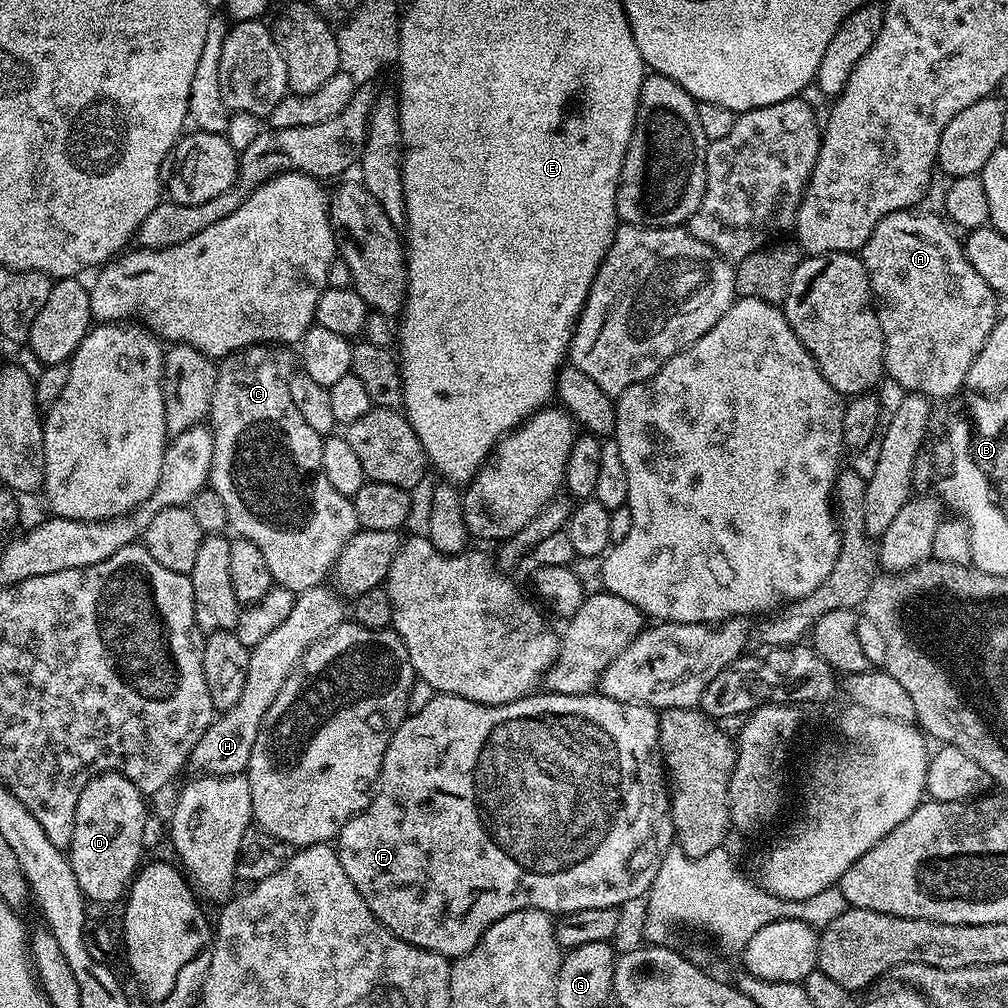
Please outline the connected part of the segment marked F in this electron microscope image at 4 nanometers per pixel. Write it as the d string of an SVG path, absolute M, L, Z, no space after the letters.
M545 691L543 693L544 696L540 695L523 696L521 700L515 700L509 704L479 704L478 702L470 702L466 698L437 694L424 709L405 716L403 722L398 726L394 738L390 738L390 746L386 746L380 779L375 785L374 795L369 799L368 805L357 816L351 816L346 822L346 826L342 826L339 836L334 841L334 847L338 858L342 862L342 870L346 870L347 876L350 877L350 882L354 882L354 890L358 890L358 894L362 894L362 899L366 901L366 906L370 906L374 918L378 918L378 922L382 922L382 926L389 928L398 938L402 938L419 948L425 948L431 952L455 958L457 956L465 956L480 941L481 934L490 926L494 926L494 922L498 922L498 918L506 918L506 914L514 914L518 910L537 908L549 914L563 914L565 912L573 912L574 910L620 908L625 906L624 904L630 903L631 900L638 899L639 896L640 899L647 897L654 878L660 869L660 859L674 844L672 805L668 803L668 785L660 755L657 709L638 706L630 702L618 702L614 698L606 698L599 694L567 696L566 694Z

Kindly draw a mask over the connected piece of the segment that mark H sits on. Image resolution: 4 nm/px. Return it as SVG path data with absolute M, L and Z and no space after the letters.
M324 584L296 593L294 610L290 610L290 615L267 638L262 638L262 642L258 642L258 646L250 649L246 686L242 686L242 694L238 698L238 702L234 706L230 706L230 710L219 713L213 719L212 725L202 734L202 738L198 738L198 746L194 746L190 761L191 767L197 768L195 770L197 773L209 776L235 776L247 769L250 762L250 750L254 750L254 742L258 738L260 723L266 718L266 710L270 710L270 706L274 706L274 698L278 698L278 690L282 690L286 678L290 678L292 671L300 665L300 659L304 657L305 650L314 646L314 642L318 642L326 634L330 634L339 624L345 623L346 604L343 602L345 603L341 593L337 592L335 587Z

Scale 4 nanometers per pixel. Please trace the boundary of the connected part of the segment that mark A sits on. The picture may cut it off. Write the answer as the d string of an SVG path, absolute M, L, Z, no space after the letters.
M920 210L890 214L874 226L874 234L870 234L858 253L864 262L876 317L882 326L887 379L901 384L905 393L929 398L952 396L965 387L966 374L970 374L978 350L986 346L986 338L990 338L990 330L994 330L998 319L996 292L986 286L982 274L970 266L963 243L956 241L957 233L937 216L923 216Z

